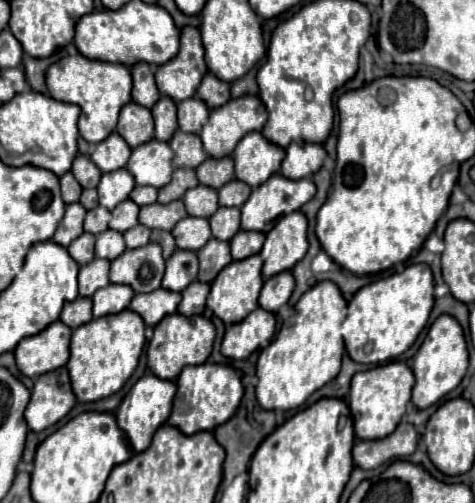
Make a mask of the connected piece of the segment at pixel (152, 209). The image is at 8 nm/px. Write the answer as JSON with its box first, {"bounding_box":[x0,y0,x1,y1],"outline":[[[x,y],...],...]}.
{"bounding_box":[138,200,186,232],"outline":[[[174,200],[166,206],[162,206],[158,202],[154,206],[142,206],[140,216],[138,216],[140,224],[144,224],[146,228],[150,228],[150,230],[158,228],[158,230],[168,230],[168,232],[182,218],[186,218],[186,208],[184,208],[182,200]]]}

